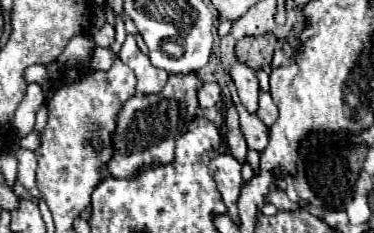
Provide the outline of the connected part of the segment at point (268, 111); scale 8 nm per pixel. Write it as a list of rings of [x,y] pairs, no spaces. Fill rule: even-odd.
[[[261,91],[259,93],[259,109],[257,109],[257,117],[267,125],[271,127],[277,119],[277,105],[273,103],[271,95],[267,91]]]

